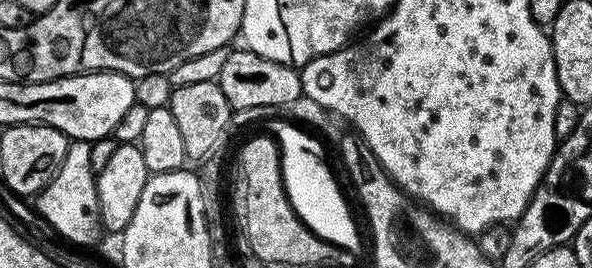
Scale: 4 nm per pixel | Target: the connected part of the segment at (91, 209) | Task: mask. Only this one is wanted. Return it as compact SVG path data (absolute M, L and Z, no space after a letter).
M74 140L69 143L66 150L66 158L62 162L62 166L58 170L58 174L54 174L52 181L41 190L39 196L35 197L34 204L40 211L40 216L61 236L64 241L72 246L80 246L76 244L92 244L99 245L102 237L102 225L100 222L100 207L98 206L98 190L96 189L96 173L97 169L92 168L92 148L93 145L86 140Z

